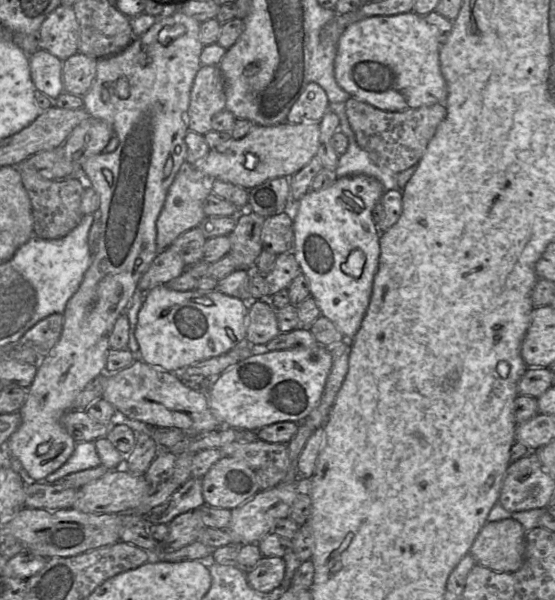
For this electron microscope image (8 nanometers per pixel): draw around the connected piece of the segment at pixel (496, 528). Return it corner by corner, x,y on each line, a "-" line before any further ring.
517,520
486,522
474,540
470,554
475,563
497,572
515,572
525,561
526,531

